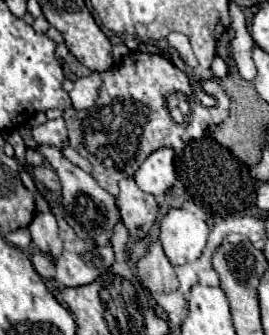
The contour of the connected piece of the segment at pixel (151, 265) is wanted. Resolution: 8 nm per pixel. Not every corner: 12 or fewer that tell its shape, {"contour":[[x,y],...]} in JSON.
{"contour":[[160,242],[138,262],[142,286],[168,294],[178,288]]}

